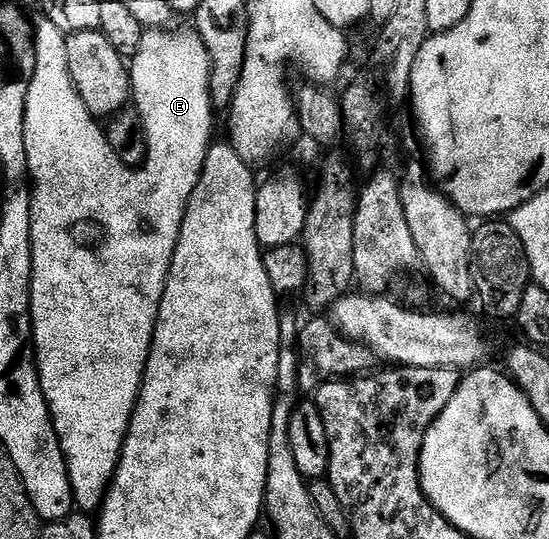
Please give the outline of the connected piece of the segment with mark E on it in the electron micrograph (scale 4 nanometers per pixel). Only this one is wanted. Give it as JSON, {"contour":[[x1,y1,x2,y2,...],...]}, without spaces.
{"contour":[[44,16,35,22,33,47,35,48,35,76,29,81,27,104,25,105,25,147,29,161,31,179,31,316,33,317,33,349,37,359,37,375,43,396,47,400,49,414,53,417,53,427,61,445,61,451,67,464,67,476,73,493,73,505,81,512,100,511,101,501,109,486,113,483,113,474,121,459,121,449,129,431,129,421,133,409,137,407,137,397,141,391,141,381,145,375,145,365,149,359,149,349,153,339,153,330,157,326,159,304,167,284,171,260,179,240,183,216,191,200,191,192,201,179,201,168,205,165,211,143,214,141,213,117,215,111,209,95,209,77,211,64,207,48,197,35,196,29,177,30,178,28,146,29,141,36,139,52,131,59,131,77,133,79,132,101,145,126,145,139,149,153,140,168,125,166,119,156,109,147,102,123,93,117,77,95,75,84,71,80,71,71,67,68,67,35,59,32,51,20]]}

